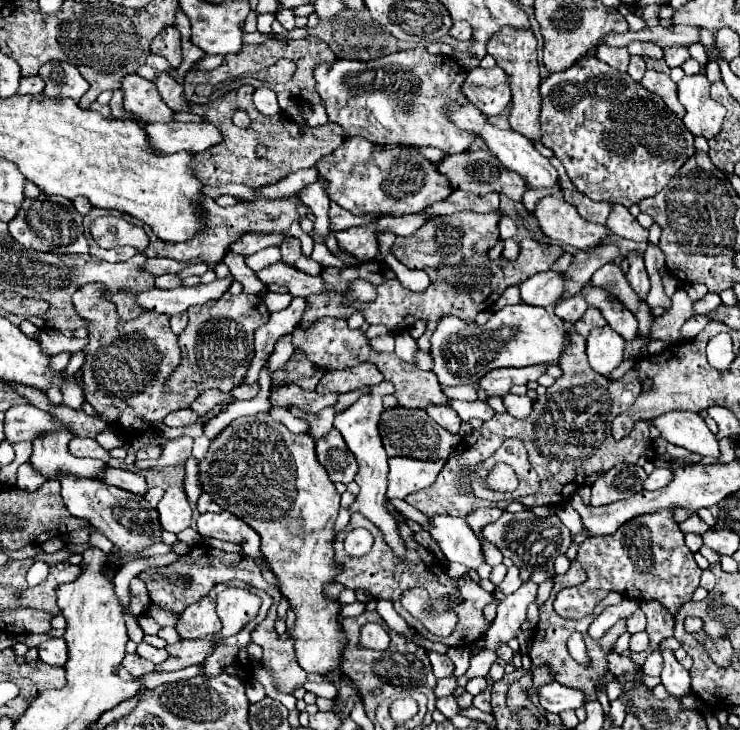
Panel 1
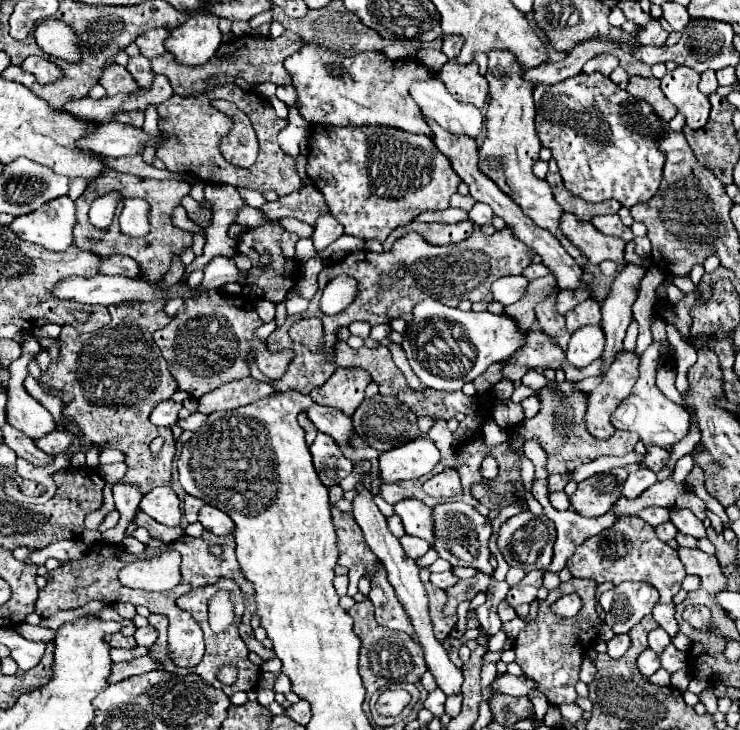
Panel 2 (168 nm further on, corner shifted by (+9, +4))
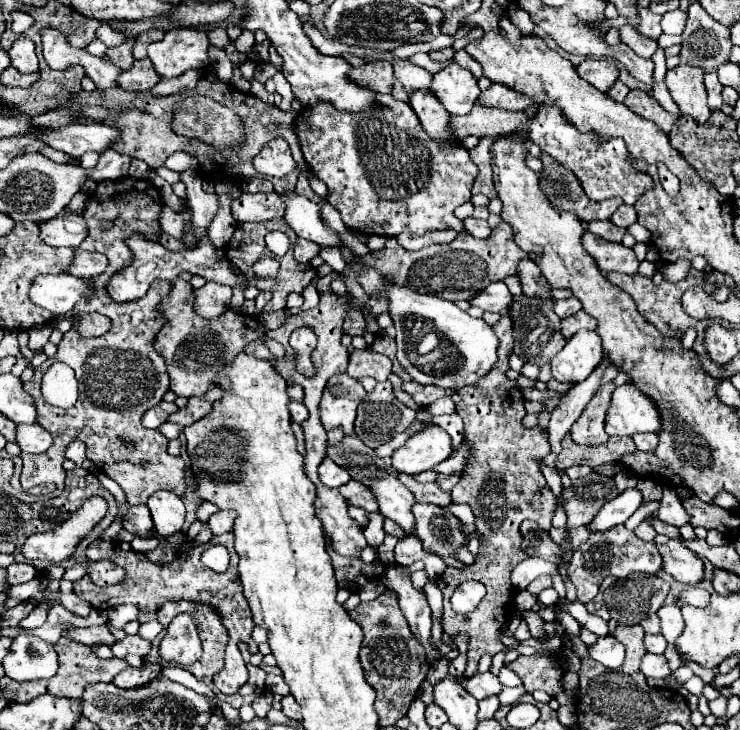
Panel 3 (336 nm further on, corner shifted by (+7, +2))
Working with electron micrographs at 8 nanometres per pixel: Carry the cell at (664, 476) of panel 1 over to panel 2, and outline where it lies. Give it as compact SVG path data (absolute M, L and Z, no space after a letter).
M642 468L638 472L630 472L628 480L624 482L624 490L622 496L626 498L636 498L640 496L648 486L652 486L656 482L656 472L652 472L650 468Z

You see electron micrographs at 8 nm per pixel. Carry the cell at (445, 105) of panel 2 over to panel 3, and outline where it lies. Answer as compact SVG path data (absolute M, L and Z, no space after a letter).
M396 60L392 64L392 68L394 68L394 76L398 78L398 82L402 82L402 86L408 92L412 92L416 88L430 88L430 84L432 84L432 74L420 66L416 66L410 60Z

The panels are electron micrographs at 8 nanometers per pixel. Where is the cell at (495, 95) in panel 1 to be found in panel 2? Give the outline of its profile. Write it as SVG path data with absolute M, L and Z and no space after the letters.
M450 60L440 68L438 78L458 102L482 108L488 100L488 80L478 72L476 62L462 66Z

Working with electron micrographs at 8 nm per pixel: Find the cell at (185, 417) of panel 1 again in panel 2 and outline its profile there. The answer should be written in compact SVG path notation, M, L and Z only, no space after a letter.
M166 400L166 402L162 402L162 404L158 404L154 408L154 412L150 414L150 420L156 426L168 426L168 428L172 428L176 424L176 420L178 420L180 408L182 408L180 404L176 404L172 400Z

